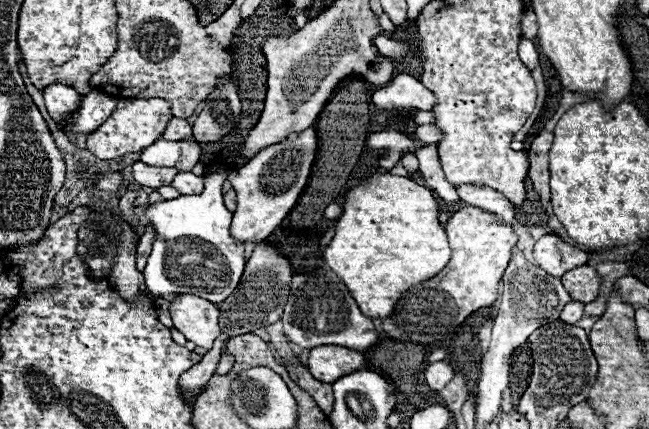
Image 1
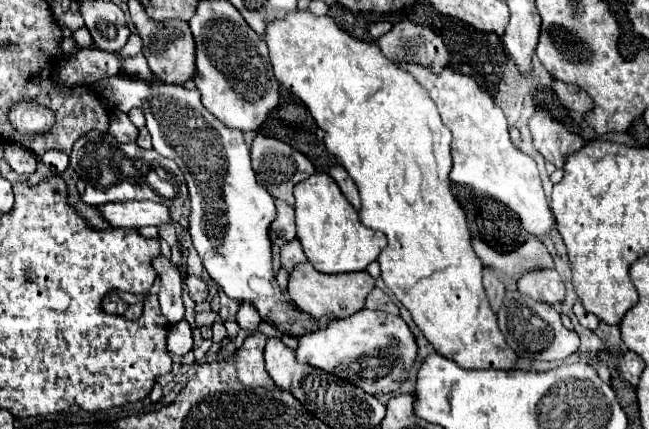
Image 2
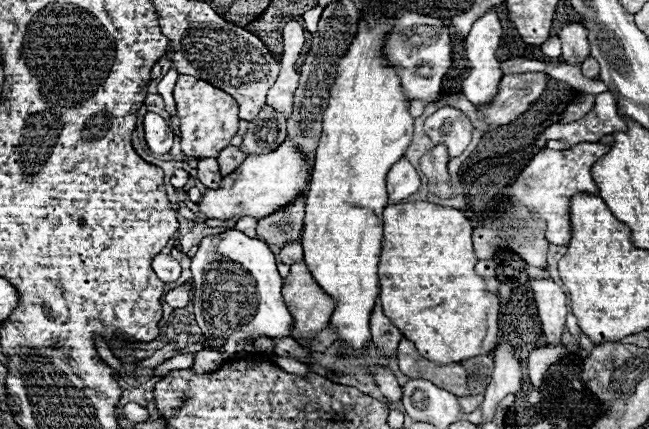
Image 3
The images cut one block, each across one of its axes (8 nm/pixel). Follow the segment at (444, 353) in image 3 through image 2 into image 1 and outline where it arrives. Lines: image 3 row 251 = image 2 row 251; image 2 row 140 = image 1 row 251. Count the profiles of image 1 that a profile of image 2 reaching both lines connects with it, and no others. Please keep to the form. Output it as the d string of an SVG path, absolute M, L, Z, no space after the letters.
M374 174L368 182L348 190L342 208L344 212L336 224L334 238L324 250L324 260L348 284L350 294L358 302L364 316L372 320L390 318L402 292L414 284L434 278L438 272L442 272L452 256L446 232L438 222L436 194L426 186L418 186L406 176Z

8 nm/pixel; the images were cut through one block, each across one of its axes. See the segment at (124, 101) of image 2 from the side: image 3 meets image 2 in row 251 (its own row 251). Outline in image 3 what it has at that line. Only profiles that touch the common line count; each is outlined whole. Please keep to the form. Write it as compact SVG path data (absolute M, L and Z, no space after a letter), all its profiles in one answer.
M226 230L222 234L210 234L198 244L198 252L190 264L192 270L192 304L196 322L202 328L202 334L208 338L224 338L226 344L218 350L234 356L240 352L256 352L252 346L252 336L288 336L292 326L292 316L280 294L282 278L276 270L276 258L258 238L248 238L238 230Z

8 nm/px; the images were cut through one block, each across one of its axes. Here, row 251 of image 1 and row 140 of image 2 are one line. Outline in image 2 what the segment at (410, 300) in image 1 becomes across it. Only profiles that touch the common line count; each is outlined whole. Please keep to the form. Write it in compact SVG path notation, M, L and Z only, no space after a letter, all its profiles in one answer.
M400 64L400 66L408 74L412 74L422 88L428 90L430 98L440 110L442 122L452 132L454 166L450 172L450 180L456 184L470 186L480 194L488 194L496 202L502 202L520 218L528 234L540 240L550 238L552 232L556 230L554 228L556 220L548 206L536 162L512 144L508 136L506 116L494 104L492 96L480 90L480 86L470 76L464 76L450 68L444 68L444 72L436 76L418 64Z

